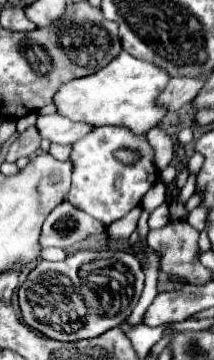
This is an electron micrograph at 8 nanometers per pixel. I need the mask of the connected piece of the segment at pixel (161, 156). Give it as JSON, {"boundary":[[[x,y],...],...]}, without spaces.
{"boundary":[[[153,128],[149,130],[147,134],[147,140],[151,144],[151,148],[155,150],[155,164],[159,170],[167,168],[171,162],[173,162],[173,140],[169,134],[165,134],[163,130],[159,128]]]}

